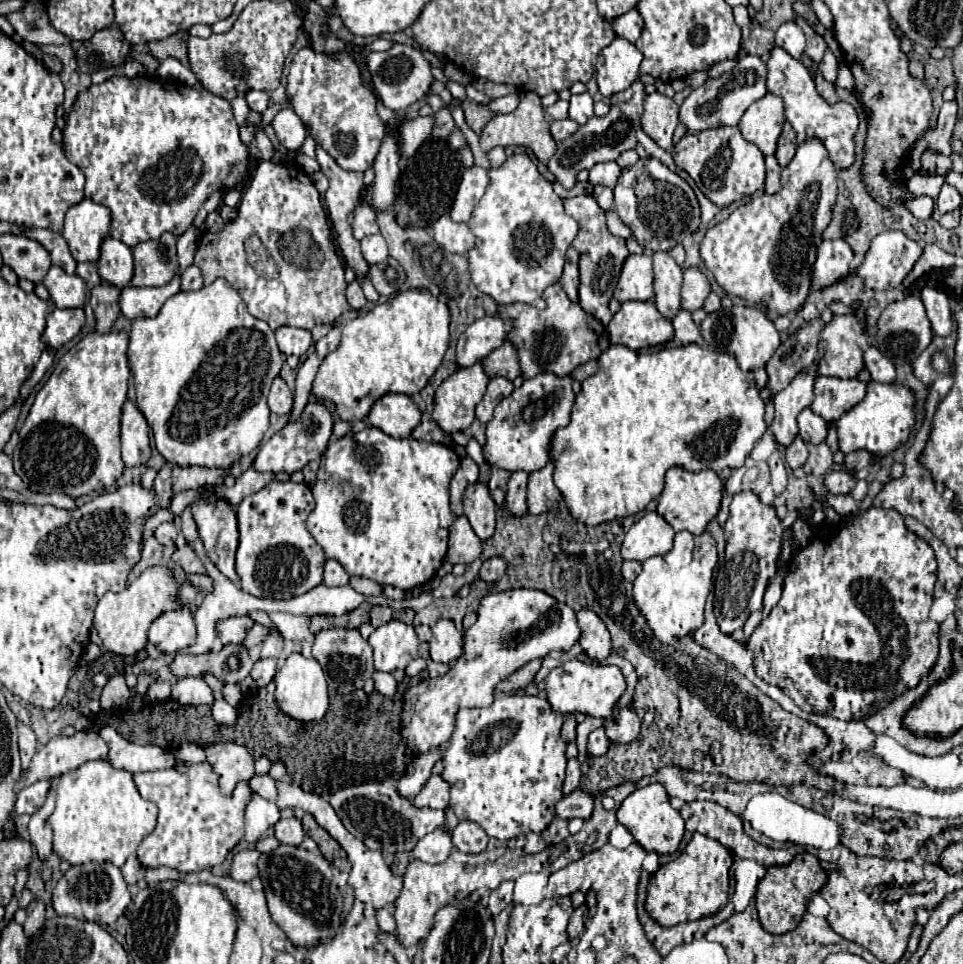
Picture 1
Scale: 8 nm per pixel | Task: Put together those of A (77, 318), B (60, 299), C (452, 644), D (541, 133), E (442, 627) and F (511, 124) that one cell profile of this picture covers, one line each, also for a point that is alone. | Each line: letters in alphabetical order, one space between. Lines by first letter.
A
B
C E
D F

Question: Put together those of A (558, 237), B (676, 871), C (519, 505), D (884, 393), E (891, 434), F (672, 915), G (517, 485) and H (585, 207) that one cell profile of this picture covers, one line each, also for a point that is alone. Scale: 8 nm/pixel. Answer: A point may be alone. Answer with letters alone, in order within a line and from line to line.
A
B F
C G
D E
H

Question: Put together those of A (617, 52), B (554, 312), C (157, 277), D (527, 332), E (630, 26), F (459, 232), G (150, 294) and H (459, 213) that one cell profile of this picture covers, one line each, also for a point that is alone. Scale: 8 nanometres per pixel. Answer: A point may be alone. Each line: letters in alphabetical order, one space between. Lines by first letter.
A
B D
C
E
F
G
H

